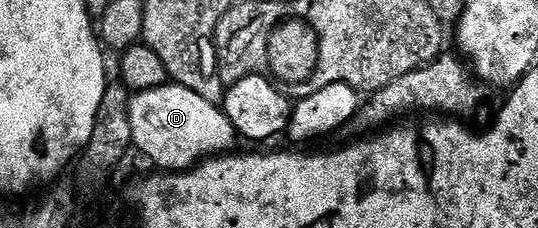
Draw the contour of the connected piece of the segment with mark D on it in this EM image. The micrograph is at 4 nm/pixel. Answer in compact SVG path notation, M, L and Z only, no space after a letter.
M176 83L133 93L129 114L133 149L154 161L161 171L192 169L208 158L228 154L234 148L233 140L239 137L221 105L207 103L203 95L195 95L195 91Z

